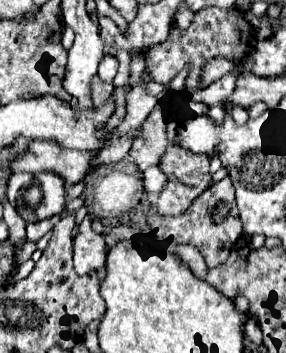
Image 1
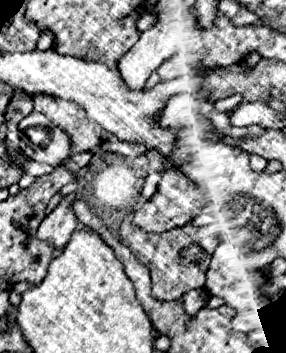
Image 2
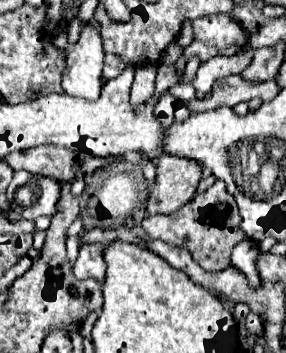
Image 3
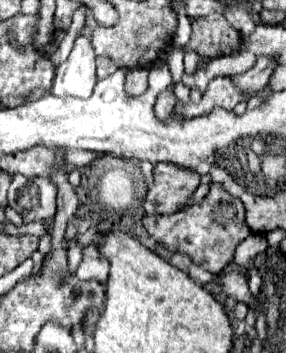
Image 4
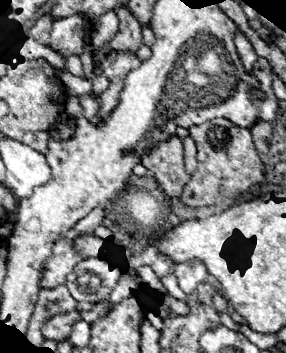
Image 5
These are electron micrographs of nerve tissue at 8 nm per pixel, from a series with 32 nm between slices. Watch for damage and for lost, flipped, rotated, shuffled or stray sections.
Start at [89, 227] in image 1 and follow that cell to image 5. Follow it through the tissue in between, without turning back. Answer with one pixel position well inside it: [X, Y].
[191, 275]

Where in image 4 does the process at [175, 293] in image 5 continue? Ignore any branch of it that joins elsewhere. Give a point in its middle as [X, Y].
[75, 255]

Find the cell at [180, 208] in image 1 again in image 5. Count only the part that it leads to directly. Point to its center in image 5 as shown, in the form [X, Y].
[167, 159]

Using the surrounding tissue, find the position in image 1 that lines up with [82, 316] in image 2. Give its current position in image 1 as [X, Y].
[154, 323]

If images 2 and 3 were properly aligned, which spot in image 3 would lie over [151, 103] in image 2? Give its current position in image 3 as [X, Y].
[112, 104]

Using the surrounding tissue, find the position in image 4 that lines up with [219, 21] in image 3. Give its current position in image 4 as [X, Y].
[217, 21]

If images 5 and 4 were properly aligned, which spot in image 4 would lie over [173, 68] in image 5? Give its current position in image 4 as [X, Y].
[245, 136]

